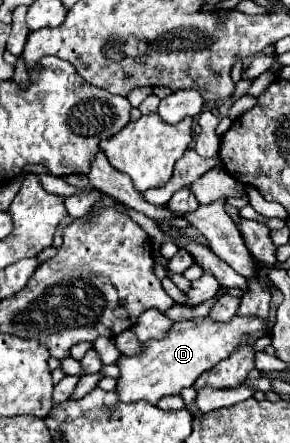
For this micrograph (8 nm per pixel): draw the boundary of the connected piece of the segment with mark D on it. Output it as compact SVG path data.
M235 316L229 322L215 322L207 318L191 318L185 322L175 322L171 332L163 340L145 342L145 352L141 356L121 356L117 366L121 368L121 378L117 380L117 396L123 402L147 400L157 404L165 396L179 394L181 388L193 386L193 382L217 362L229 358L235 348L253 344L255 340L269 334L267 322L259 316Z

